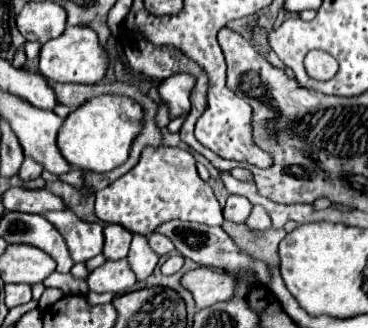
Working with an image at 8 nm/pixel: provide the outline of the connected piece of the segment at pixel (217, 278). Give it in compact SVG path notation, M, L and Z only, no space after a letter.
M206 266L186 272L182 278L182 284L194 294L198 308L206 308L216 302L230 300L236 292L234 276L214 272L212 268L206 268Z

